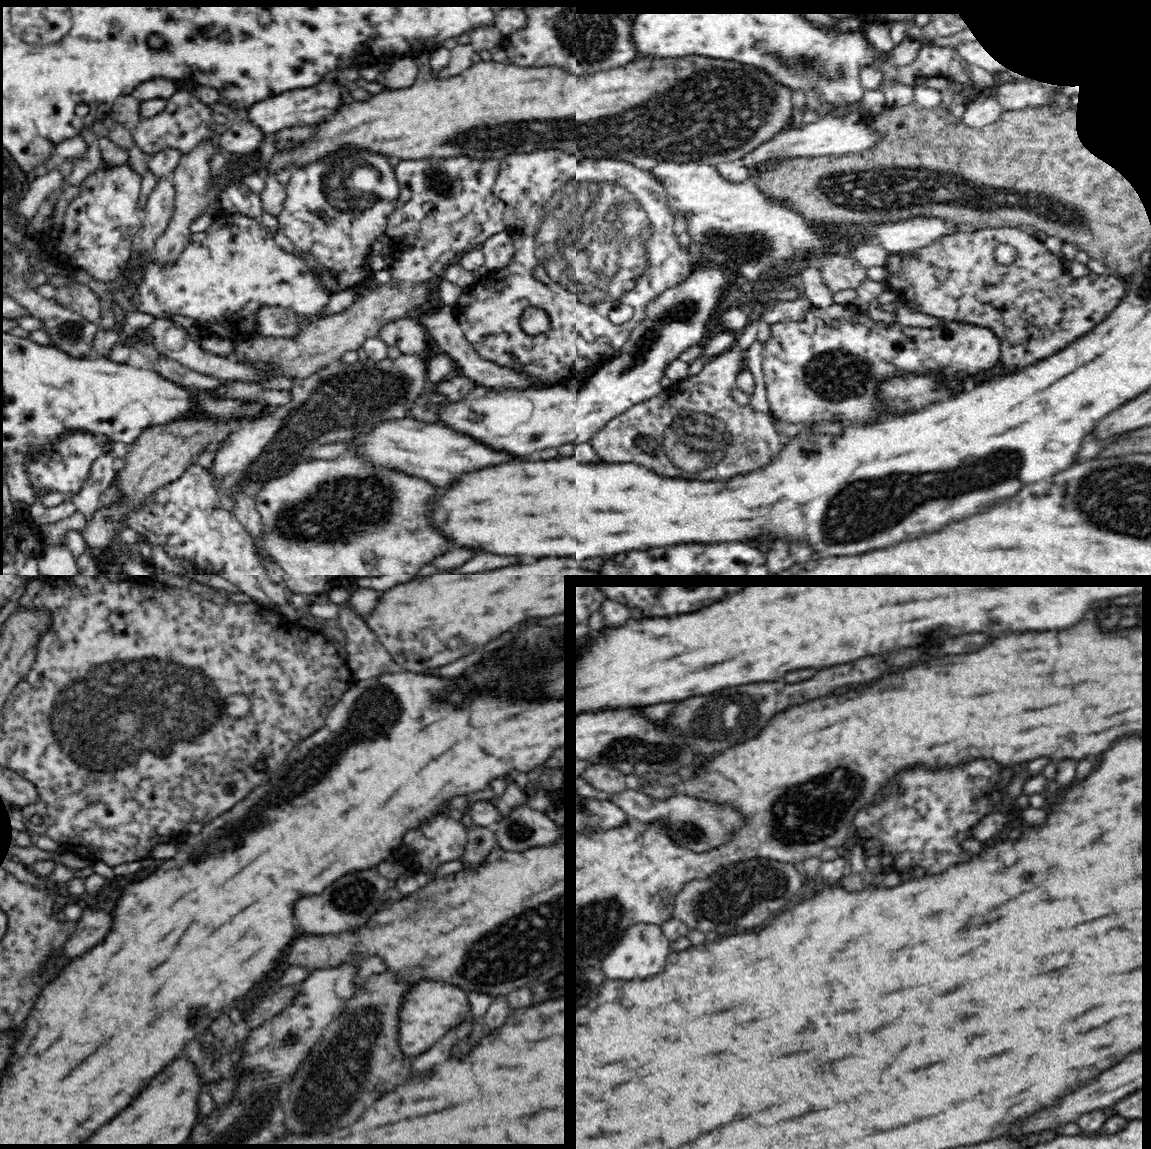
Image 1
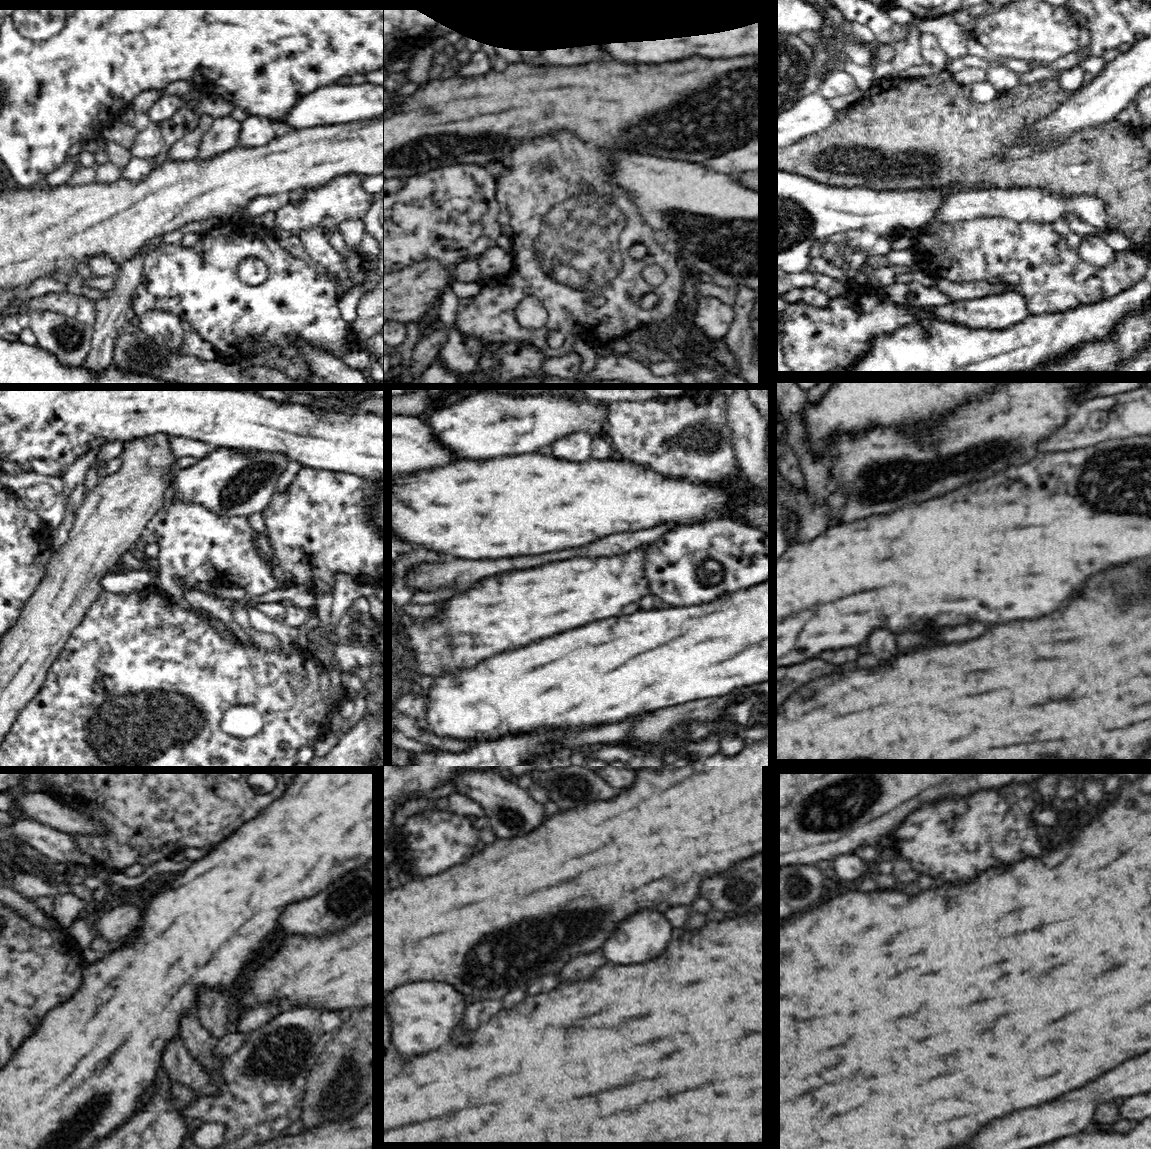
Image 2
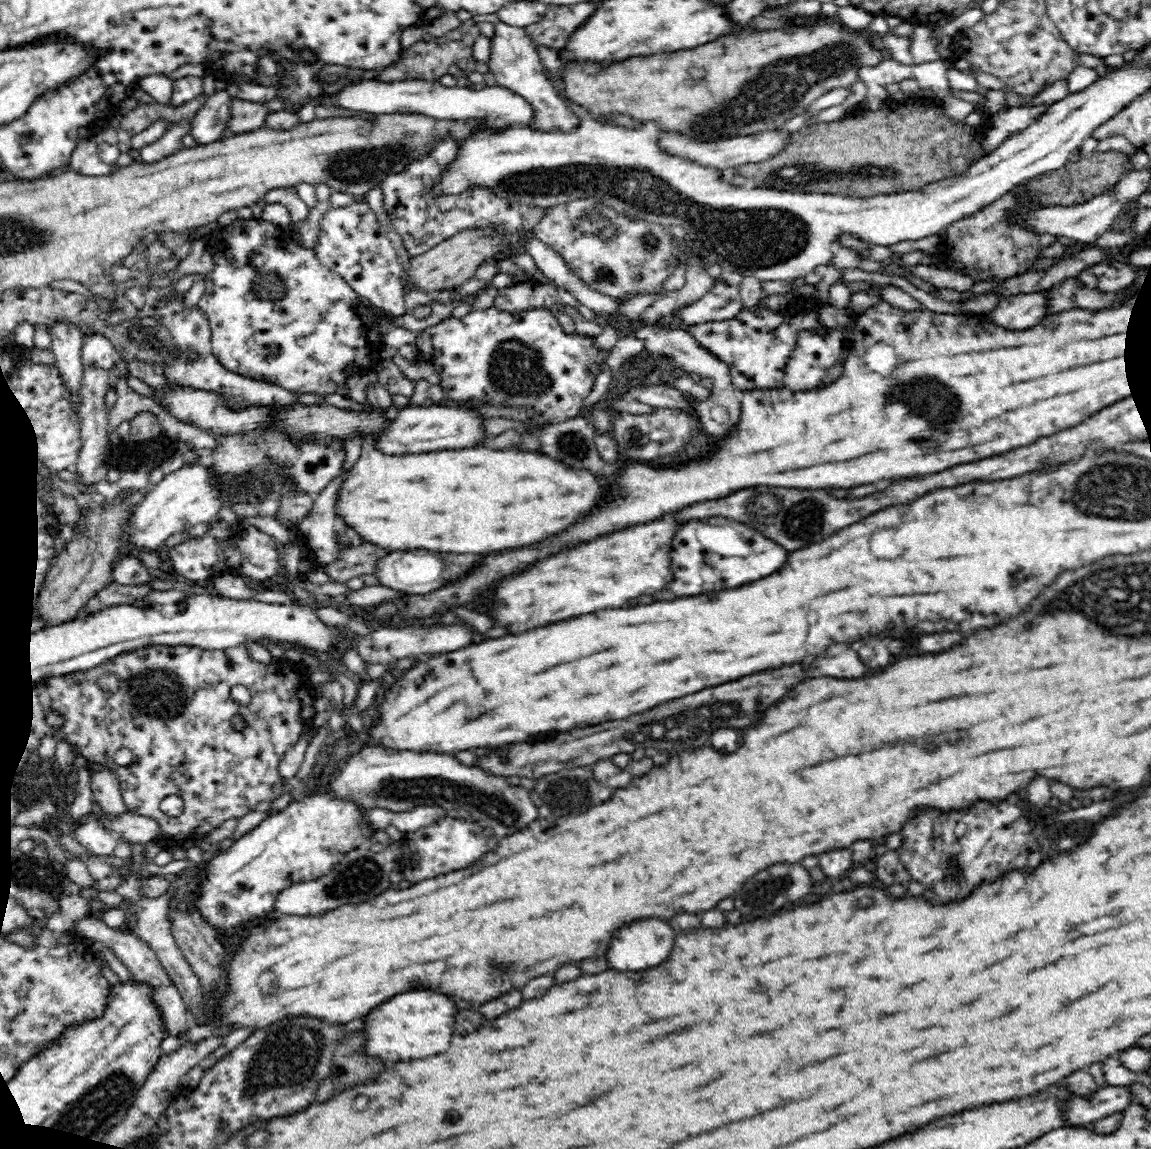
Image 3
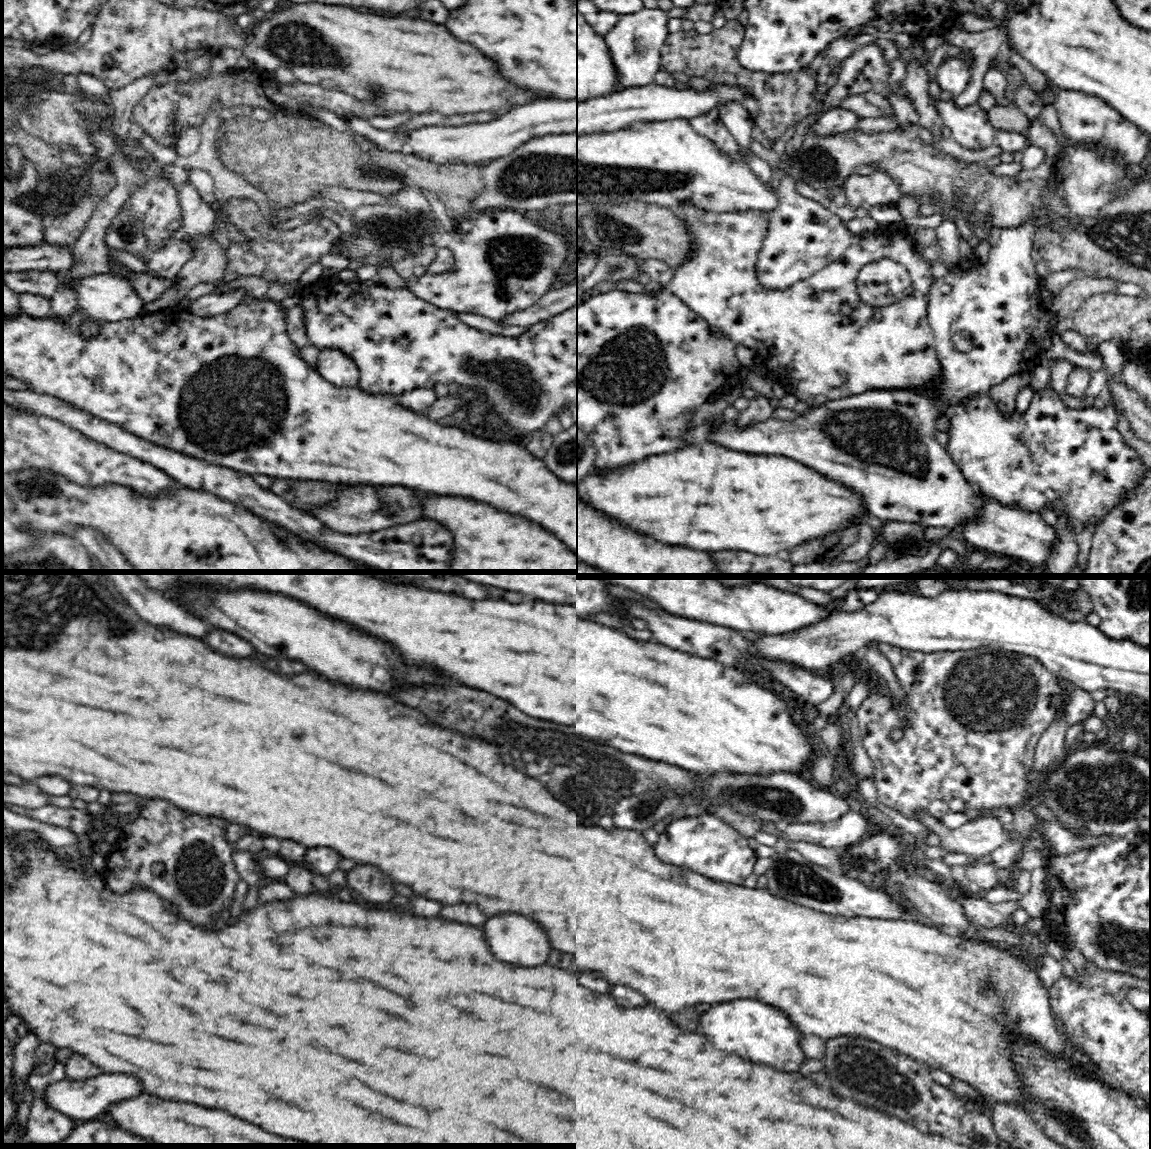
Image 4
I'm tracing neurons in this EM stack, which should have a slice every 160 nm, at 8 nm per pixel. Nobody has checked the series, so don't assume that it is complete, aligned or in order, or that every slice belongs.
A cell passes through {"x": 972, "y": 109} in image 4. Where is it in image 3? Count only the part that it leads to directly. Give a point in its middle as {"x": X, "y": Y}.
{"x": 171, "y": 143}

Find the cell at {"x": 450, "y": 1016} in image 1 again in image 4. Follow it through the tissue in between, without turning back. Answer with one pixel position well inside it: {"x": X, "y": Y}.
{"x": 760, "y": 1034}

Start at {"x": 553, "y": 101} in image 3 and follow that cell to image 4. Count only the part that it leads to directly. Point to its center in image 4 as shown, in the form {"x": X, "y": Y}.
{"x": 634, "y": 45}

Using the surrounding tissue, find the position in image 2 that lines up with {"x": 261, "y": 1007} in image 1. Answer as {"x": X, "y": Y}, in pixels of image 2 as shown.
{"x": 261, "y": 1019}

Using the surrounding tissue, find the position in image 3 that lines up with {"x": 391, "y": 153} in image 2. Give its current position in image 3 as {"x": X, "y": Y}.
{"x": 400, "y": 143}

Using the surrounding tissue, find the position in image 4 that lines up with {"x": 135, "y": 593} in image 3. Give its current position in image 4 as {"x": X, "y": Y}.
{"x": 1013, "y": 598}

